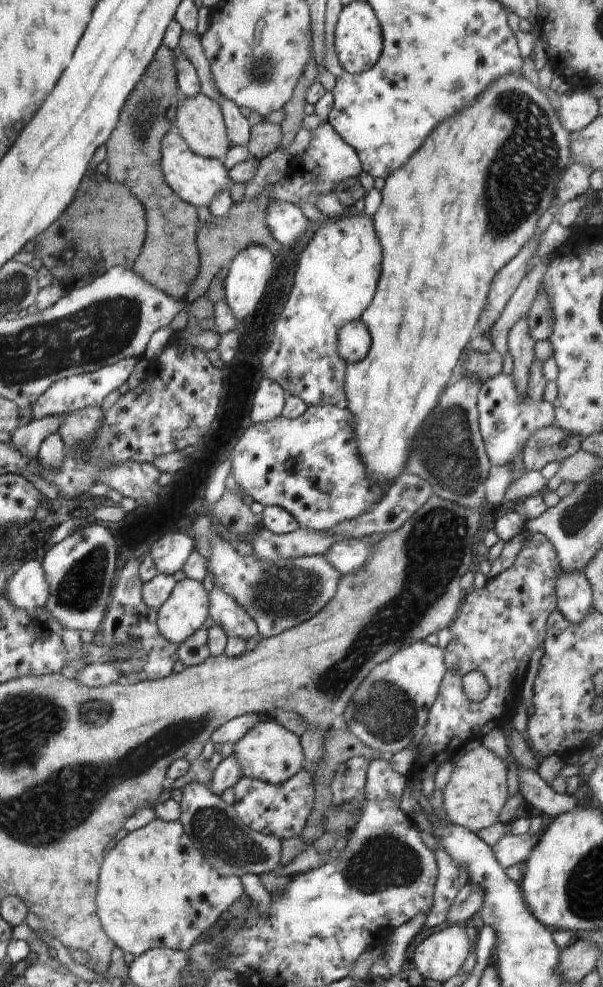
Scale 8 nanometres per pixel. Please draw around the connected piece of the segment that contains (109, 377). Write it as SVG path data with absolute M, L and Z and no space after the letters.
M138 357L124 358L114 365L108 365L95 372L71 375L70 377L65 377L64 379L54 382L54 385L50 386L49 390L46 390L46 393L42 394L41 397L38 398L37 403L32 406L33 419L40 420L49 416L65 414L66 412L84 410L87 408L100 408L104 398L106 398L110 392L118 390L118 388L128 381L129 376L139 360L140 358Z

